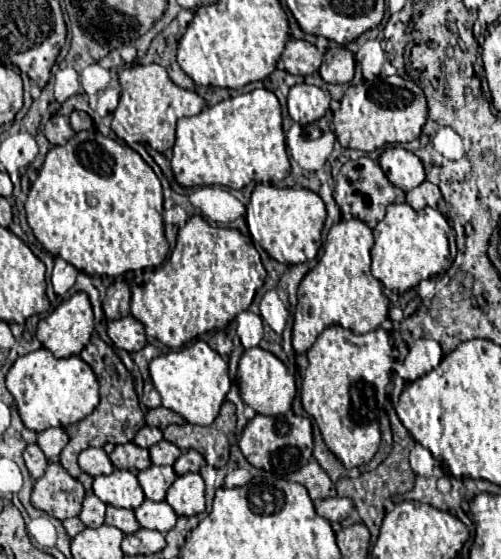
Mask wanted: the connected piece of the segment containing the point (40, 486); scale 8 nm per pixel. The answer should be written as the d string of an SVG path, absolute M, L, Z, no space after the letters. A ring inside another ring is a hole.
M50 462L46 474L36 480L32 490L32 506L44 510L46 514L66 520L80 514L84 502L82 484L72 478L60 462Z

